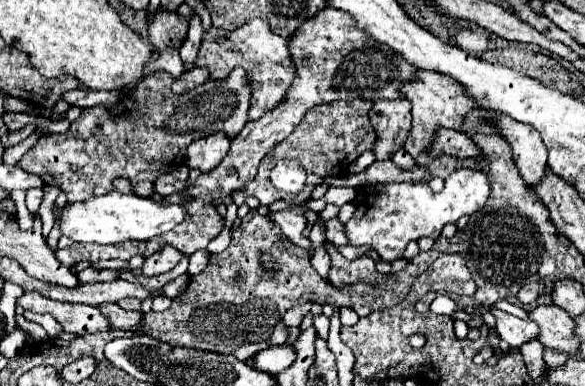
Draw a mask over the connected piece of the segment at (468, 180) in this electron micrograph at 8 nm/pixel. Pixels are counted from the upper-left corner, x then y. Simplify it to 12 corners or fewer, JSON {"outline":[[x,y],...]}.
{"outline":[[481,171],[427,183],[361,185],[345,223],[353,247],[401,259],[419,237],[489,199]]}

